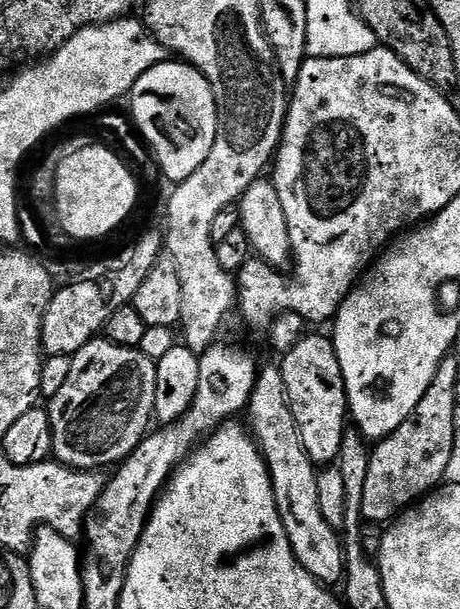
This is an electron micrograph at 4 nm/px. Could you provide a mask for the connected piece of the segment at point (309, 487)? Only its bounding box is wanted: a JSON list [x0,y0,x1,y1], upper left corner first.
[247,366,345,585]

